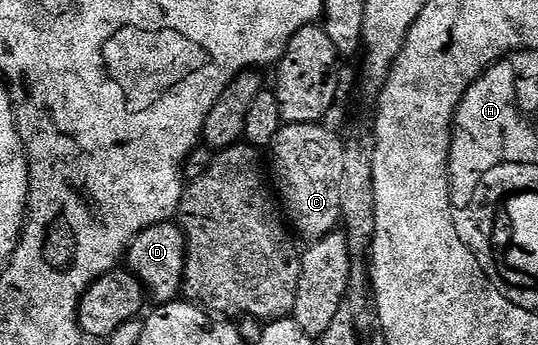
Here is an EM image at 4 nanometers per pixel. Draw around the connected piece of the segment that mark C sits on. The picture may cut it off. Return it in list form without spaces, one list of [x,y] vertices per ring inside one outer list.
[[[289,123],[281,127],[278,137],[275,138],[274,143],[270,148],[270,154],[272,154],[272,167],[270,163],[270,173],[272,173],[272,181],[277,191],[281,206],[283,207],[285,216],[291,225],[291,228],[295,231],[295,234],[302,238],[304,237],[308,243],[316,242],[320,239],[324,239],[334,230],[337,230],[337,227],[341,224],[343,215],[341,213],[341,197],[342,197],[342,181],[345,179],[345,144],[341,142],[340,138],[335,132],[327,130],[323,124],[315,123]]]

